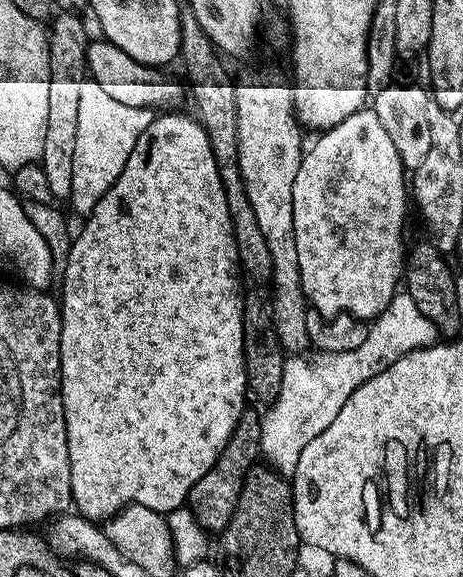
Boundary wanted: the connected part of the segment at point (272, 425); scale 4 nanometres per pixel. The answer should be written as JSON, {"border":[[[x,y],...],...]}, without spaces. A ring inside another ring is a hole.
{"border":[[[405,292],[395,293],[393,300],[384,308],[384,312],[369,323],[364,344],[355,350],[327,353],[322,358],[302,358],[306,356],[290,356],[283,364],[283,376],[280,390],[274,401],[269,403],[270,410],[261,415],[262,452],[261,457],[270,469],[277,470],[283,476],[293,476],[296,464],[300,464],[300,452],[311,440],[316,440],[332,420],[336,420],[340,408],[372,376],[384,372],[400,356],[425,346],[435,345],[440,335],[432,320],[416,308],[412,296]]]}

